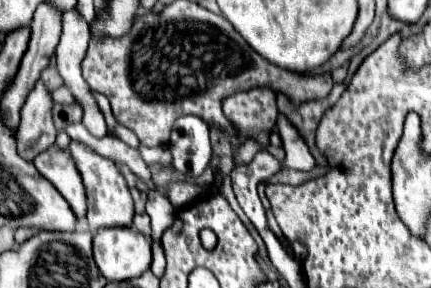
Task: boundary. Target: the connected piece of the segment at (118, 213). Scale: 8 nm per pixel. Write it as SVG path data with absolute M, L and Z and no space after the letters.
M71 140L69 150L79 166L83 184L87 186L87 220L89 220L89 228L91 232L99 230L99 228L115 228L115 226L131 226L133 222L133 198L129 194L129 188L125 184L123 174L117 170L117 164L109 158L99 156L95 150L91 150L89 146Z

